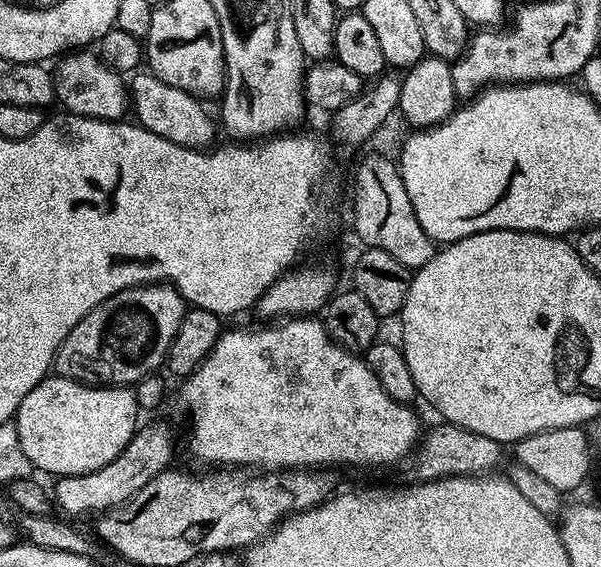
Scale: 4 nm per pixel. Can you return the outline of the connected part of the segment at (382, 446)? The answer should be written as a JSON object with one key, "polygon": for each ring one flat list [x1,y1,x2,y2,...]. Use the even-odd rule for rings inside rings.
{"polygon":[[296,316,286,320,276,321,274,324,259,324,256,330,227,330,224,329,220,333,219,338,215,342,214,348,207,353,206,358,200,362,199,366,188,376,182,379,179,390,179,398,183,401,183,406,187,409,187,414,191,417,191,454,199,462,208,462,208,467,215,468,239,468,235,466,255,466,251,468,262,468,267,472,282,472,284,470,294,470,296,468,340,468,339,466,391,466,394,462,399,462,403,457,410,455,414,451,420,437,421,429,419,430,419,418,411,411,410,405,393,400,389,396,389,392,385,392,385,388,381,388,381,384,377,380,374,370,367,365,366,361,358,353,349,351,344,346,340,346,338,342,331,338,324,323,315,316]]}

